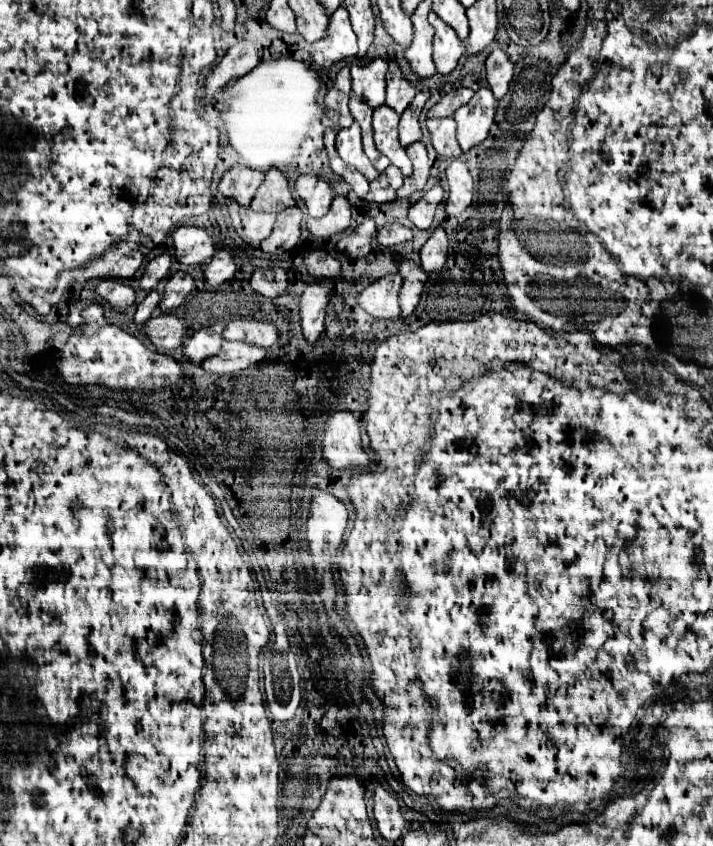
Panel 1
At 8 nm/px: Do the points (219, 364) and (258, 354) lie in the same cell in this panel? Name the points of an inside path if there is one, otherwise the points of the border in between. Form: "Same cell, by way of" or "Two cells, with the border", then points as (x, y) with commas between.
Same cell, by way of (228, 364)

